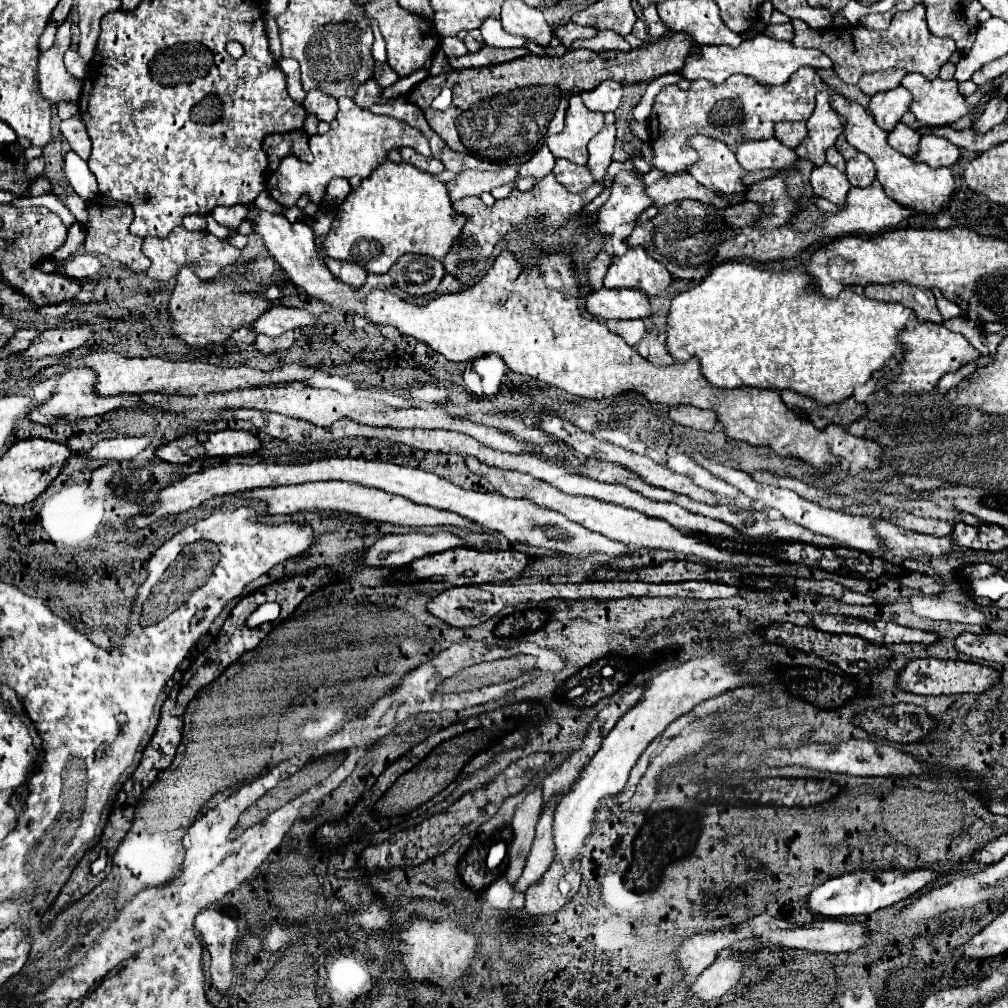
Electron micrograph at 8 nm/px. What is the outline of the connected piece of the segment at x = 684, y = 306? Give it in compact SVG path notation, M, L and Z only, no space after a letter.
M727 262L727 264L719 264L717 268L713 268L709 272L709 276L697 284L691 290L681 292L673 304L671 304L671 312L667 316L667 348L673 354L675 360L685 362L691 356L697 356L701 362L701 372L703 376L717 388L739 388L739 386L757 386L757 388L773 388L773 390L793 390L799 392L803 396L815 398L821 404L835 404L835 402L843 402L845 398L849 398L855 390L855 386L865 384L871 374L875 370L881 370L889 358L893 356L901 356L903 354L903 344L897 340L897 334L907 326L907 320L911 318L913 310L905 308L899 302L879 302L879 300L871 300L865 298L857 292L853 292L849 286L845 290L841 290L841 294L837 298L827 298L823 294L819 294L813 284L811 284L811 276L807 272L791 272L791 270L781 270L781 272L773 272L773 270L759 270L749 262Z

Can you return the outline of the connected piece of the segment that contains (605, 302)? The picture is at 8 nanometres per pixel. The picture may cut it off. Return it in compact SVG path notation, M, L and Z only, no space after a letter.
M599 288L587 296L587 310L605 320L645 320L651 316L651 298L637 288Z

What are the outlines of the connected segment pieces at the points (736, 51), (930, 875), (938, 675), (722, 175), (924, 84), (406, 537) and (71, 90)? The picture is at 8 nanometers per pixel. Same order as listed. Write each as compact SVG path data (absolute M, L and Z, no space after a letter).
M755 34L753 38L743 40L737 48L733 48L733 46L701 46L699 52L693 52L687 58L681 74L687 80L703 78L703 80L709 80L715 84L725 82L731 74L745 74L745 76L755 78L761 84L775 86L775 84L787 82L789 76L795 70L799 70L801 66L811 66L811 68L819 70L819 68L831 68L833 62L827 54L823 54L817 48L799 48L787 40L775 40L765 34Z
M885 870L881 872L881 878L877 878L873 872L855 872L841 878L827 880L819 888L815 888L807 896L807 906L811 912L827 916L827 918L841 918L841 916L857 916L857 914L871 914L879 908L891 906L911 894L915 894L919 888L923 888L927 882L931 882L937 874L935 872L895 872Z
M913 660L909 662L899 678L897 686L905 692L923 694L923 696L939 696L939 694L961 694L961 692L985 692L991 684L995 684L999 674L993 668L973 664L973 662L961 662L961 660Z
M707 136L691 138L691 146L699 152L699 160L689 168L689 174L699 184L725 194L747 194L743 176L747 170L737 162L735 154L721 140Z
M909 74L901 80L913 94L911 112L925 126L943 126L967 116L971 108L957 88L957 80L925 80L925 76Z
M407 532L407 534L389 534L375 542L367 554L365 562L369 566L407 566L417 558L425 558L429 554L445 552L449 548L463 548L469 546L463 538L451 532Z
M71 14L65 18L63 24L57 26L55 44L41 52L39 56L39 88L47 100L61 102L61 100L77 100L79 90L75 78L67 74L63 64L63 54L71 46Z

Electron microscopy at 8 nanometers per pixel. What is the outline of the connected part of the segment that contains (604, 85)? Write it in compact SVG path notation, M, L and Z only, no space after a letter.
M607 80L607 82L601 82L597 88L583 92L581 98L589 110L603 112L603 114L615 112L623 98L623 84Z

